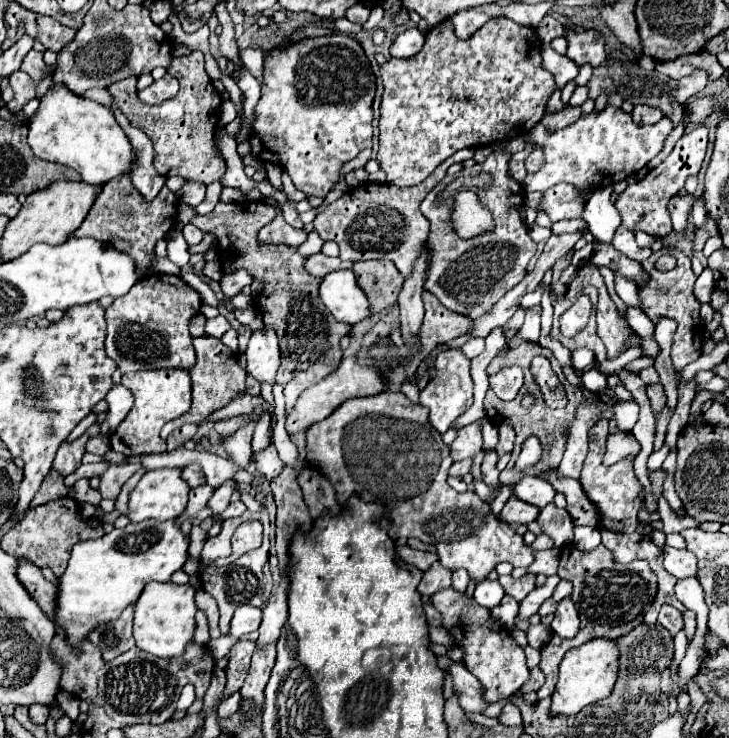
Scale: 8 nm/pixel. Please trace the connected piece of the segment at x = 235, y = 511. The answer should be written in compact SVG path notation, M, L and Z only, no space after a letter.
M235 501L231 503L228 508L218 515L212 515L213 521L224 521L228 518L238 517L247 510L245 504L241 501Z

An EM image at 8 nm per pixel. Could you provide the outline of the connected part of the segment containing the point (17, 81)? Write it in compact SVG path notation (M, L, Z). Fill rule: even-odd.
M14 72L9 78L9 85L14 91L14 99L8 102L6 107L16 114L22 107L36 96L36 87L30 76L25 72Z

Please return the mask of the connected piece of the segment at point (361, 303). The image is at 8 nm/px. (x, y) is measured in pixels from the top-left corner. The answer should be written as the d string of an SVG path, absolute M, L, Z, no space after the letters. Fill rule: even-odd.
M350 269L328 273L320 283L320 299L336 321L352 325L370 315L366 295L358 289L356 277Z

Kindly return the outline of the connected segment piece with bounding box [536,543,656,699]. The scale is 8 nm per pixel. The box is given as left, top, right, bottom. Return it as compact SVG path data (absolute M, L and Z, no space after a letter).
M572 543L564 545L560 549L558 577L574 583L572 601L580 613L580 631L572 639L552 635L550 641L544 645L540 669L546 675L546 683L536 693L538 699L552 695L552 689L556 687L558 679L558 665L570 647L582 645L594 637L616 639L626 635L644 621L644 615L648 613L656 597L656 573L648 567L648 563L646 561L632 561L628 565L614 563L612 553L604 545L598 545L592 551L580 551Z

